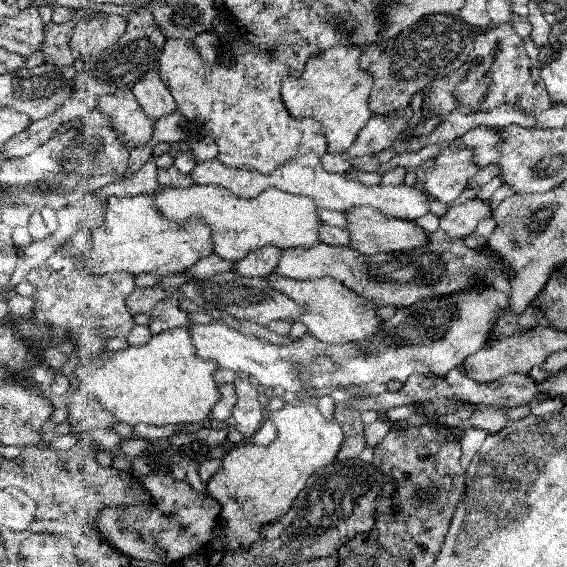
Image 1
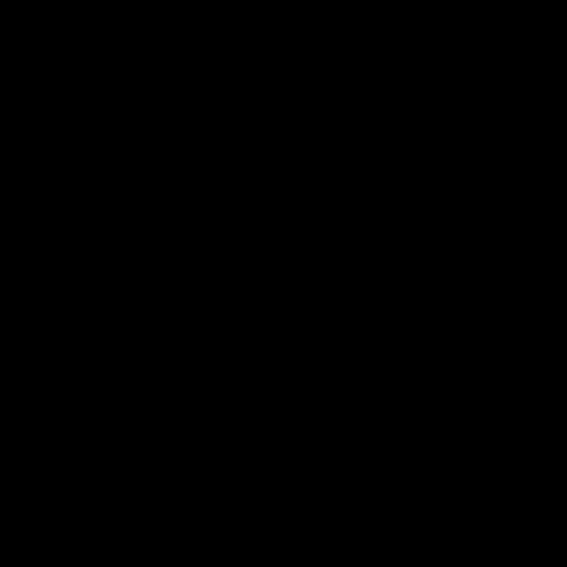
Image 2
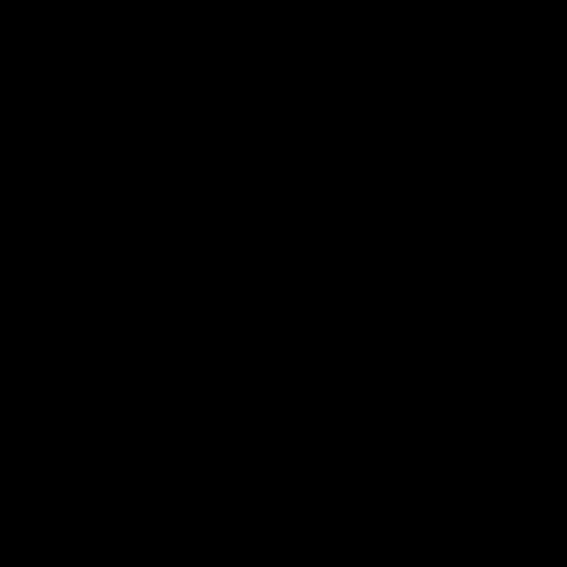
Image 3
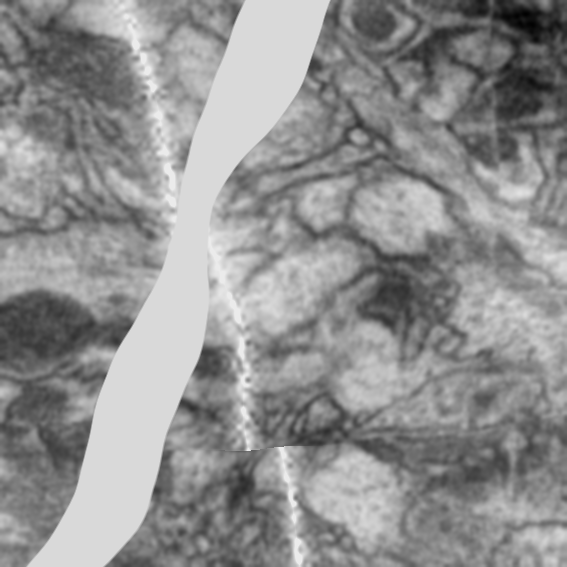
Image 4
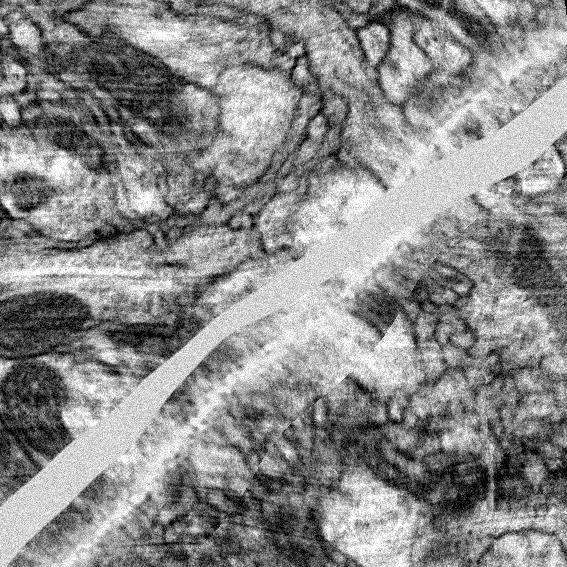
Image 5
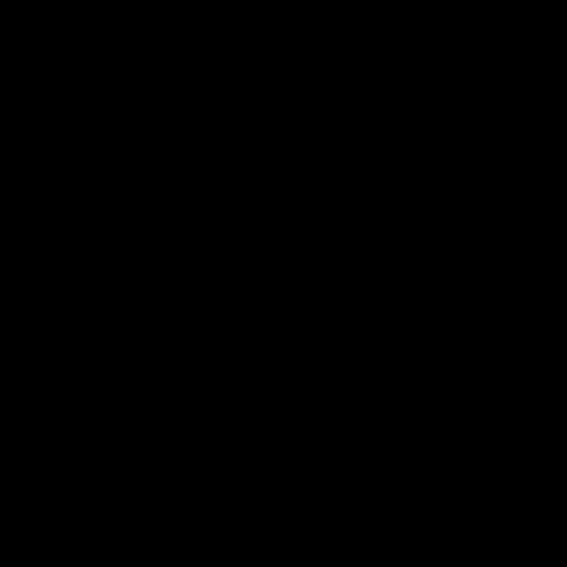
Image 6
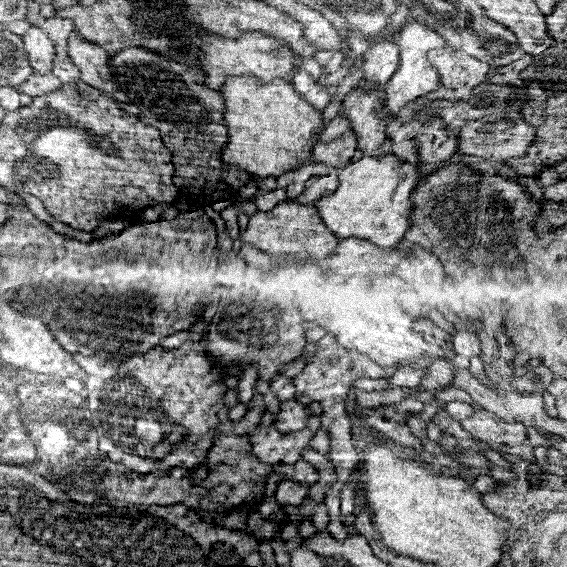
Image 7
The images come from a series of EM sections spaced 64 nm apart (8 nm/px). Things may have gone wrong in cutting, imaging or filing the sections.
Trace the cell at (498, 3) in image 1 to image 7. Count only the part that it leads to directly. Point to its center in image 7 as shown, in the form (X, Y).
(40, 48)

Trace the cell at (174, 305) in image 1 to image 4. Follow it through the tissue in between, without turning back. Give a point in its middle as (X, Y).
(417, 332)

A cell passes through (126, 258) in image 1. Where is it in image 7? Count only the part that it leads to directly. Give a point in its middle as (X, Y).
(374, 204)

